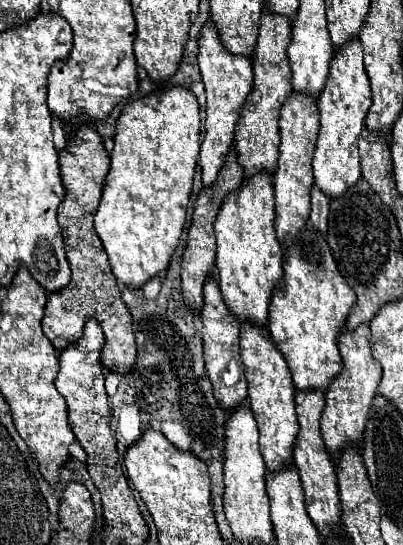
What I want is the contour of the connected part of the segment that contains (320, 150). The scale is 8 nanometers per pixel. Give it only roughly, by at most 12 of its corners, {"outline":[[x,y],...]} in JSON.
{"outline":[[358,40],[334,52],[318,98],[314,182],[340,198],[362,178],[372,106]]}

